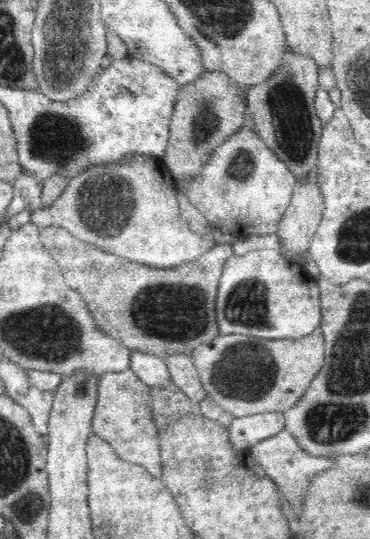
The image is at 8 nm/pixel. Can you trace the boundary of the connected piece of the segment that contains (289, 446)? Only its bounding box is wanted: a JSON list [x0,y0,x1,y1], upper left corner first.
[252,429,334,516]

